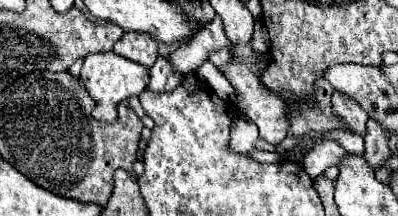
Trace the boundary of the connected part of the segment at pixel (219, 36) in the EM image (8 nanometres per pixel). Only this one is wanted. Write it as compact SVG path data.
M215 16L213 22L207 28L203 28L203 32L199 30L187 46L179 46L175 52L171 52L169 60L173 62L175 70L187 74L187 72L195 72L205 62L211 50L229 48L229 46L231 44L225 38L223 22L219 20L219 16Z

